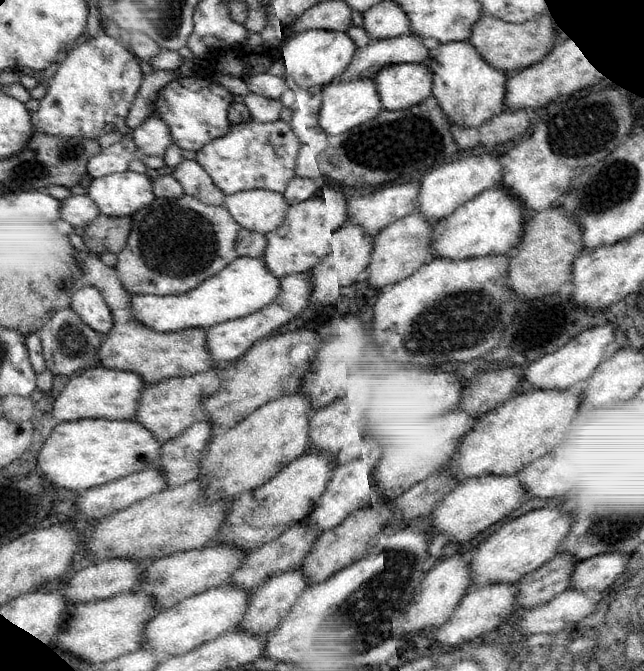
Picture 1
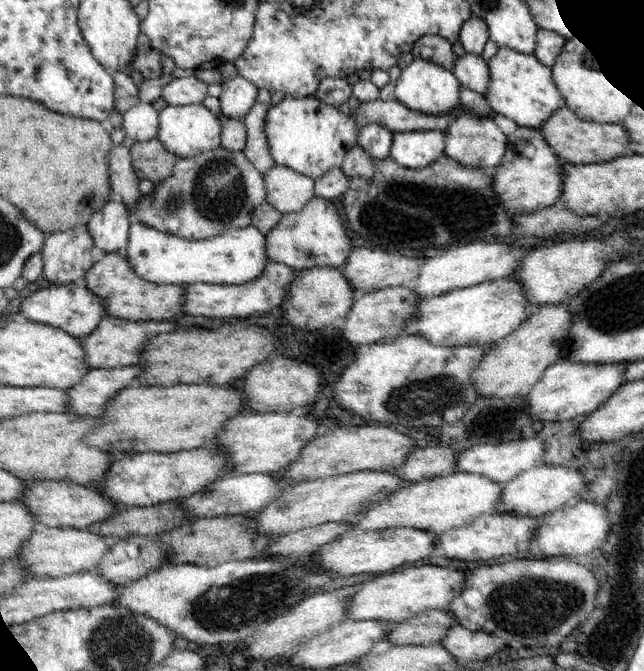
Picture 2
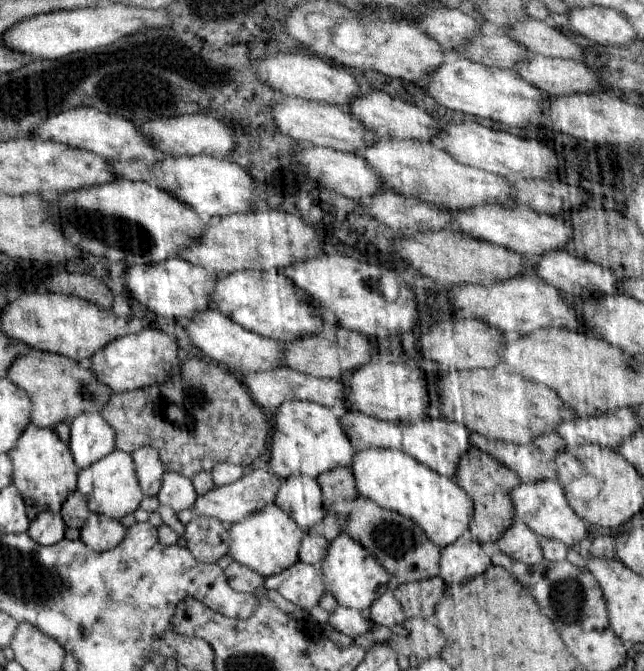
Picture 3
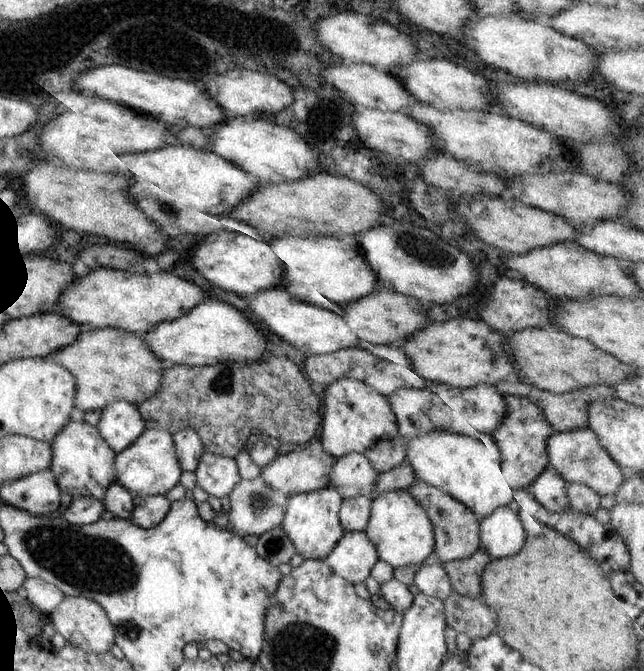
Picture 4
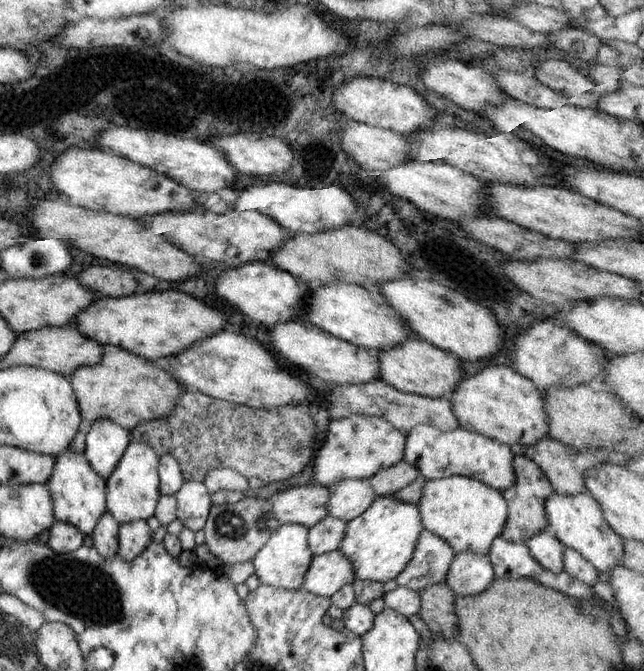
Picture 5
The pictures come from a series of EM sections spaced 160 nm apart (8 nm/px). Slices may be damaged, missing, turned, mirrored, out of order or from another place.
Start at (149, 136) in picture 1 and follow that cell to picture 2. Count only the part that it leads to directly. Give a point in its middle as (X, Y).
(238, 97)

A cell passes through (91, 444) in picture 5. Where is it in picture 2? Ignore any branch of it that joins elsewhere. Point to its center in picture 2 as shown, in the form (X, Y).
(478, 141)

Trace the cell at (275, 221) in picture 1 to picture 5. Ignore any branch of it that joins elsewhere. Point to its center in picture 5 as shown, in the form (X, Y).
(352, 498)

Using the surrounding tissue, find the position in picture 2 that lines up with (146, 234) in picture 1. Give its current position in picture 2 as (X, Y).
(198, 174)

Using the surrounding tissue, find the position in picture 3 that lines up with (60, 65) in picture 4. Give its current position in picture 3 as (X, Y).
(55, 117)

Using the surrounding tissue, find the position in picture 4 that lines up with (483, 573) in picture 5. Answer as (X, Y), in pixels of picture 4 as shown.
(516, 545)

